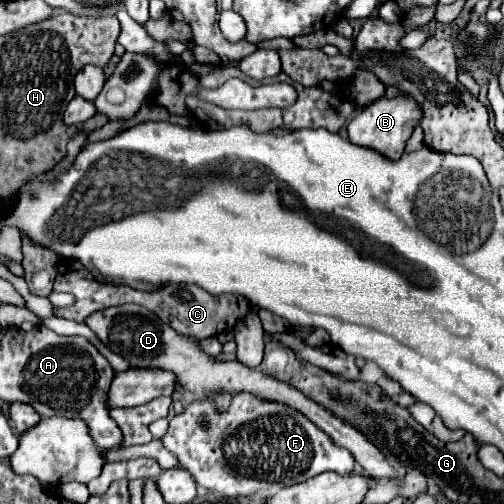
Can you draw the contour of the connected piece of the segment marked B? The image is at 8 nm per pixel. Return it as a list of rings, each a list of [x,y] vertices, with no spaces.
[[[382,97],[374,101],[370,107],[366,107],[364,111],[360,111],[348,123],[348,141],[358,147],[374,149],[386,159],[394,161],[394,159],[400,159],[400,155],[404,153],[404,143],[418,121],[420,121],[420,107],[412,97],[396,97],[396,99]]]

